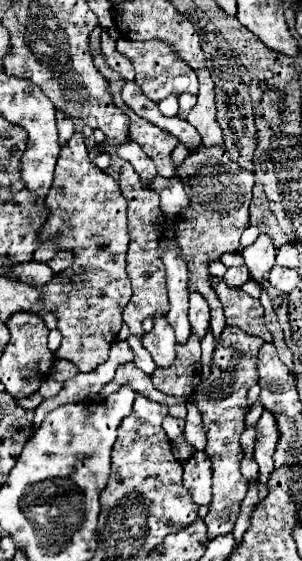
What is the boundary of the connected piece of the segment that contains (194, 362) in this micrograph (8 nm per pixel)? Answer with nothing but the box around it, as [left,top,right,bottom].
[151,336,201,396]

